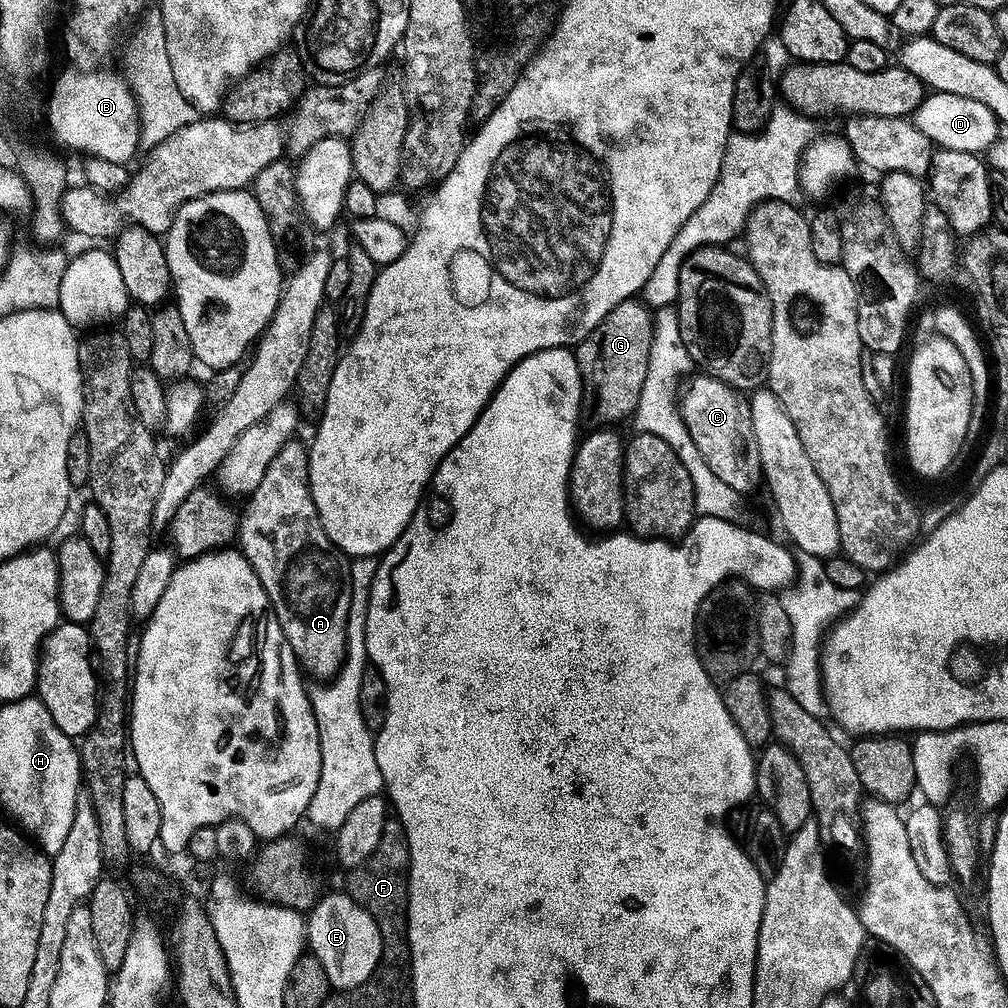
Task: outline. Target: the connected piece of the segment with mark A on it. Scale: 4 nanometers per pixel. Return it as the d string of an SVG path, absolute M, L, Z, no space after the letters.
M289 442L278 453L256 492L245 503L249 504L245 506L244 512L242 508L238 520L238 544L254 574L258 574L272 604L272 611L286 634L286 642L290 642L301 669L309 677L317 676L320 679L317 681L331 682L340 673L348 656L348 619L354 615L352 578L344 553L334 546L334 542L330 542L320 521L312 487L308 484L309 449L296 443Z

